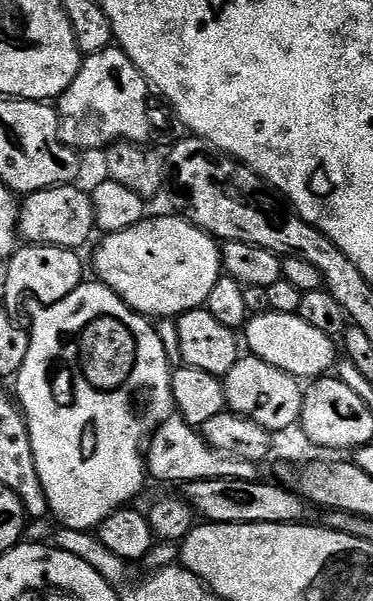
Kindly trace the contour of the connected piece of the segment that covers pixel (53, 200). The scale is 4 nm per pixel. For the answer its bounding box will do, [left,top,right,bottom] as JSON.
[19,185,97,249]

